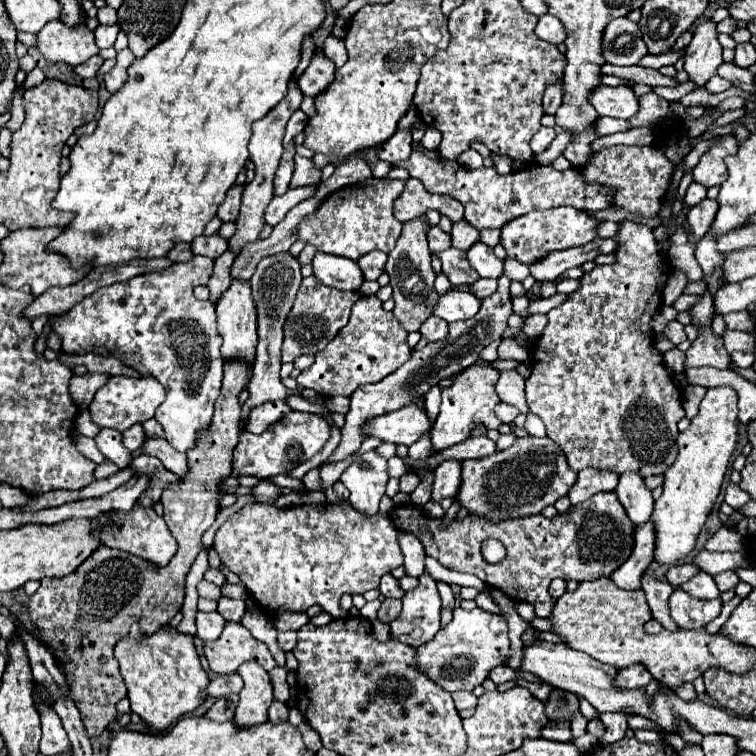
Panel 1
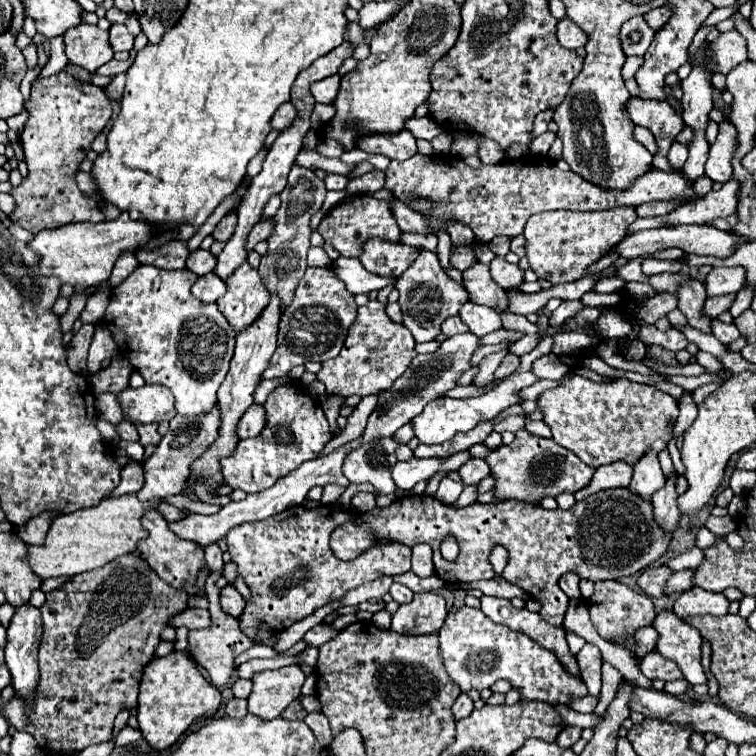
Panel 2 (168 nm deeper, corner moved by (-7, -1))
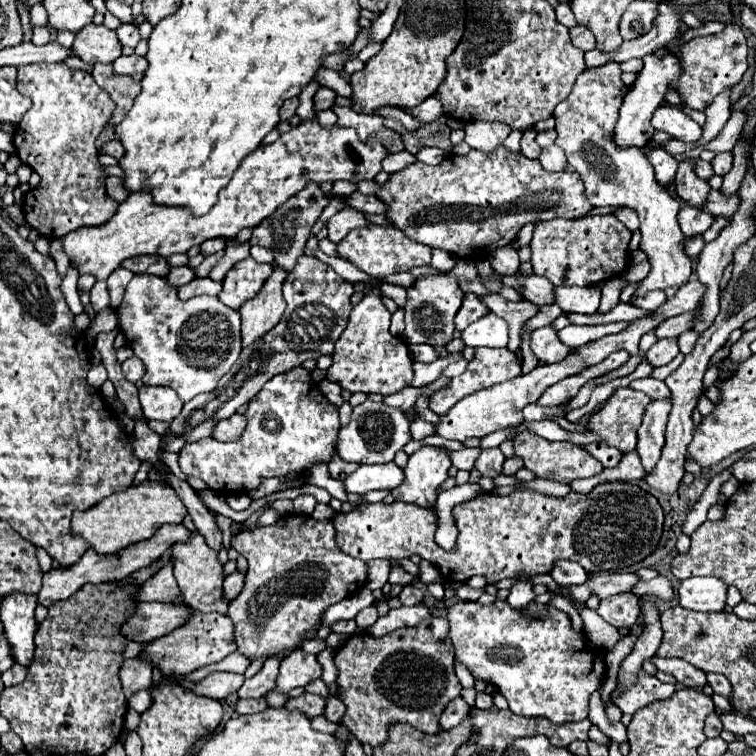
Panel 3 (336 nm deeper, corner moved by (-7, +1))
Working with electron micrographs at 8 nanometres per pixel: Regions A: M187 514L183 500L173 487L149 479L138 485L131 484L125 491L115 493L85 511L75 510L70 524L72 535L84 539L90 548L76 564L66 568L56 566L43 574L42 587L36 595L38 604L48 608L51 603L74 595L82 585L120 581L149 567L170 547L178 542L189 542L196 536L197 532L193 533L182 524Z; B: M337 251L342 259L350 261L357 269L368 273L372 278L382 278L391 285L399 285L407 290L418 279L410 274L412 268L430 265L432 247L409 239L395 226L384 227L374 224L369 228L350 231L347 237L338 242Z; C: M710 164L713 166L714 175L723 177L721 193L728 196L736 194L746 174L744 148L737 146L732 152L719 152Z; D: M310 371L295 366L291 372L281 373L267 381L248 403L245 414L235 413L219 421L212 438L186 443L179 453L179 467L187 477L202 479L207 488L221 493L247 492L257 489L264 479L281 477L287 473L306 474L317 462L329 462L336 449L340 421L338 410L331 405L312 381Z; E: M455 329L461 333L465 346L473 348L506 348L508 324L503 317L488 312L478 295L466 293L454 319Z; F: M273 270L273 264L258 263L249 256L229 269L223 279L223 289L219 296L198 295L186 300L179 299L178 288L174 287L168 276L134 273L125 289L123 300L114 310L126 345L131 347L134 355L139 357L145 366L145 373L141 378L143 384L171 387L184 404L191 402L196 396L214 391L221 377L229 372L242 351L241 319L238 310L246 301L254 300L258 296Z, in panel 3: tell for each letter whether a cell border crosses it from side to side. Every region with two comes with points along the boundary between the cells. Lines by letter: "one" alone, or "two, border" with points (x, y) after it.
A: two, border (181, 523), (164, 522), (149, 538), (131, 543), (116, 552), (99, 554), (90, 548)
B: two, border (409, 271), (403, 270), (391, 273), (382, 278)
C: two, border (732, 151), (732, 164), (723, 177)
D: two, border (245, 414), (246, 426), (236, 440), (220, 441), (211, 439)
E: two, border (488, 312), (471, 322), (462, 332)
F: two, border (219, 296), (218, 298), (224, 304), (237, 311)

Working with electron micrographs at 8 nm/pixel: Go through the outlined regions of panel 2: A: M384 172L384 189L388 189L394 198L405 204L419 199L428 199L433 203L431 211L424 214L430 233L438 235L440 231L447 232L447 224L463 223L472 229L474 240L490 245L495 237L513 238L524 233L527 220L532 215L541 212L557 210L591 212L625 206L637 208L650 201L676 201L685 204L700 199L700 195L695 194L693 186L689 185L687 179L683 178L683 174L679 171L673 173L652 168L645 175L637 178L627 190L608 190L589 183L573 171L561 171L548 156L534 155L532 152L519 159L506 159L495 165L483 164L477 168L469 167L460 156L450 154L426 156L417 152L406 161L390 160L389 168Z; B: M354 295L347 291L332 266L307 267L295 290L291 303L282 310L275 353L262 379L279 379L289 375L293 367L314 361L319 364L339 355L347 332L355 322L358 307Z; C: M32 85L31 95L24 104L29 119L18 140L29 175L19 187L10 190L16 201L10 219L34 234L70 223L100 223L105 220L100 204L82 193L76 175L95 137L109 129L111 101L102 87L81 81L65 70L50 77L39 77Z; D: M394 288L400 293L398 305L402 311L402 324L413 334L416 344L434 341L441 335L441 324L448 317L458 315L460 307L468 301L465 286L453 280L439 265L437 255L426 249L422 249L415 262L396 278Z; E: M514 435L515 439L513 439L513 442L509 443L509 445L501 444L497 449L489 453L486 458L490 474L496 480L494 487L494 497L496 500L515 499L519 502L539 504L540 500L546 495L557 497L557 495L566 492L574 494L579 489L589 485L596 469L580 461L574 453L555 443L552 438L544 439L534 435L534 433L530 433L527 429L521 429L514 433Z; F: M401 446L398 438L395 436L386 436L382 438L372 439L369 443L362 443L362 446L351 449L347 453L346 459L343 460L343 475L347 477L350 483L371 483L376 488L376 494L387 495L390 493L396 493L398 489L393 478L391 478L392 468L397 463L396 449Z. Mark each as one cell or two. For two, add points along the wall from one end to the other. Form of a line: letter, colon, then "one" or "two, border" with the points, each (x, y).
A: one
B: one
C: one
D: one
E: one
F: one

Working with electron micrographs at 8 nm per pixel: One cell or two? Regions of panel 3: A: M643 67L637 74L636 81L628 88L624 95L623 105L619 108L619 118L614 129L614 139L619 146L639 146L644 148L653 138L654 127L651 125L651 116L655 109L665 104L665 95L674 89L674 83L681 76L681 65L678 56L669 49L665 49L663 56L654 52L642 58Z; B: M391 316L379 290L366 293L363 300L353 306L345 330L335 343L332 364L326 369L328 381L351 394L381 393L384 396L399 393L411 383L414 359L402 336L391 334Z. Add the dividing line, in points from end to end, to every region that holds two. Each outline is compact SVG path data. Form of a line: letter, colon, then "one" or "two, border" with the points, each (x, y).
A: one
B: one

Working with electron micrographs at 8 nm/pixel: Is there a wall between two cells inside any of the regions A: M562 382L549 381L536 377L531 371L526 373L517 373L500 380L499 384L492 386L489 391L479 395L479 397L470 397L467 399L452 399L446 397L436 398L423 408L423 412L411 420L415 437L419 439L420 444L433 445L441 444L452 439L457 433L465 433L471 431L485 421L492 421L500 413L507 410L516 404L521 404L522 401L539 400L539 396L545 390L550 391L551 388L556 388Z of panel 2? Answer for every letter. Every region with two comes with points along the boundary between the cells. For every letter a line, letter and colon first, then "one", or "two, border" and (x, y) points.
A: two, border (538, 380), (533, 384), (525, 386), (519, 392), (522, 400)

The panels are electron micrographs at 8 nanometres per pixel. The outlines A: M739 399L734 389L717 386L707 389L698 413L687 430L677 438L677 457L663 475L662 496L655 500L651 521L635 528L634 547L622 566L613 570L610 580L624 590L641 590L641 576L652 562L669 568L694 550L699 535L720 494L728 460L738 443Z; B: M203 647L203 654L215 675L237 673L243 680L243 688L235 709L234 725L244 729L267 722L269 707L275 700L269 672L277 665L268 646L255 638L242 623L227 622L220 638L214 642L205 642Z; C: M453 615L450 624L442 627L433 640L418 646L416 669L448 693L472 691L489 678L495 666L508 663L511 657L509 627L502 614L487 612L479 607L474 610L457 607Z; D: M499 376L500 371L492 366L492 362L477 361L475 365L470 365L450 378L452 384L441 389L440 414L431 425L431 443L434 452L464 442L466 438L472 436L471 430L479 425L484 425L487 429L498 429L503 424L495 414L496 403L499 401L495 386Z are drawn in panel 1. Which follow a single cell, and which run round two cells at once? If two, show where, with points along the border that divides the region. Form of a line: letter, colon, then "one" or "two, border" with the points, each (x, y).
A: two, border (651, 521), (655, 535), (653, 560)
B: two, border (237, 672), (236, 670), (248, 660), (254, 660), (268, 672)
C: one
D: one

